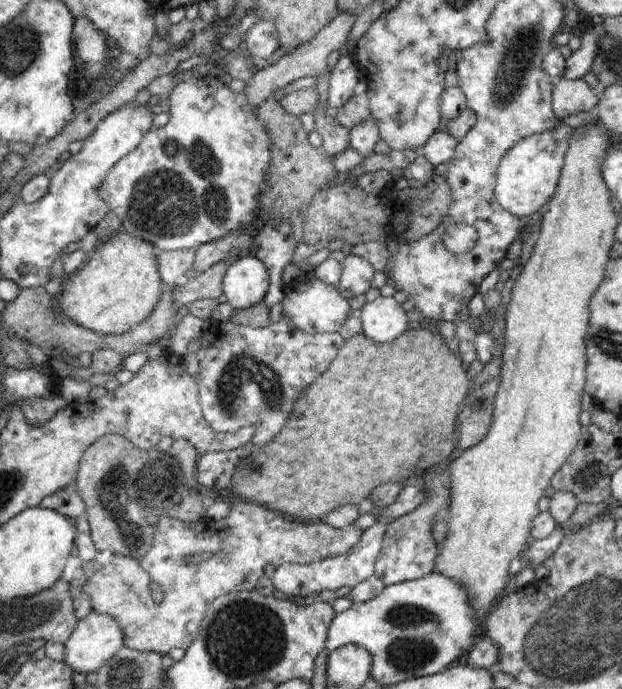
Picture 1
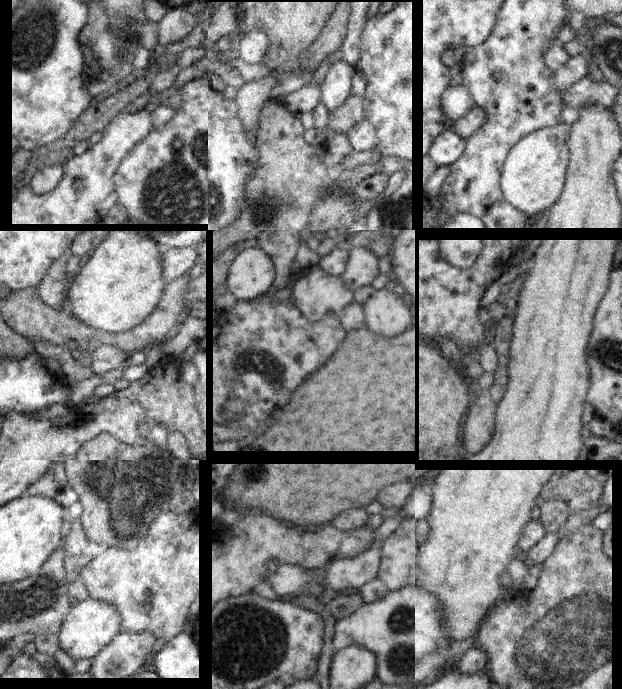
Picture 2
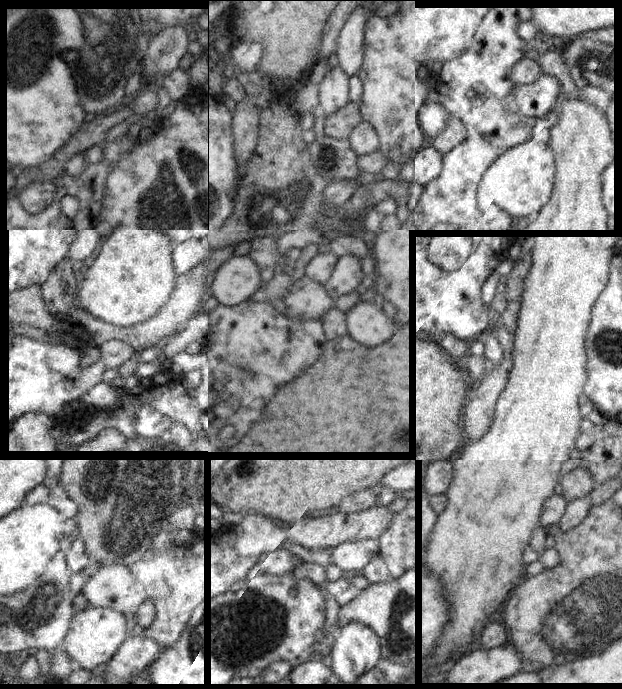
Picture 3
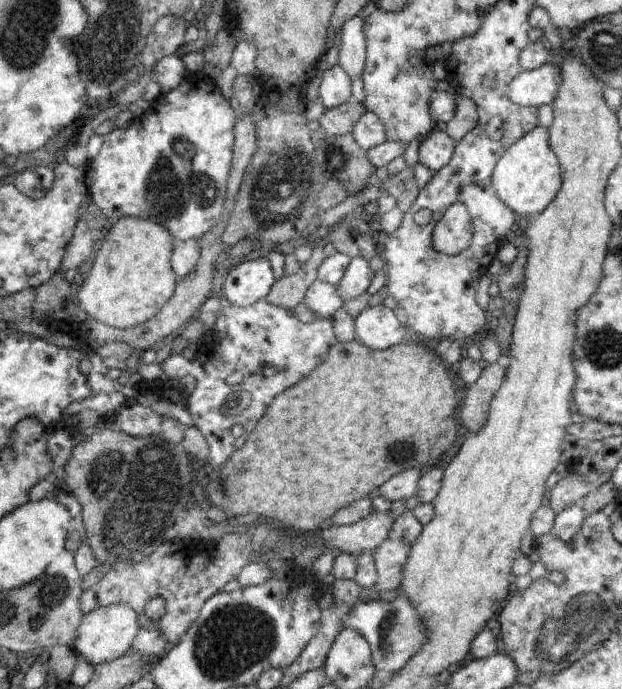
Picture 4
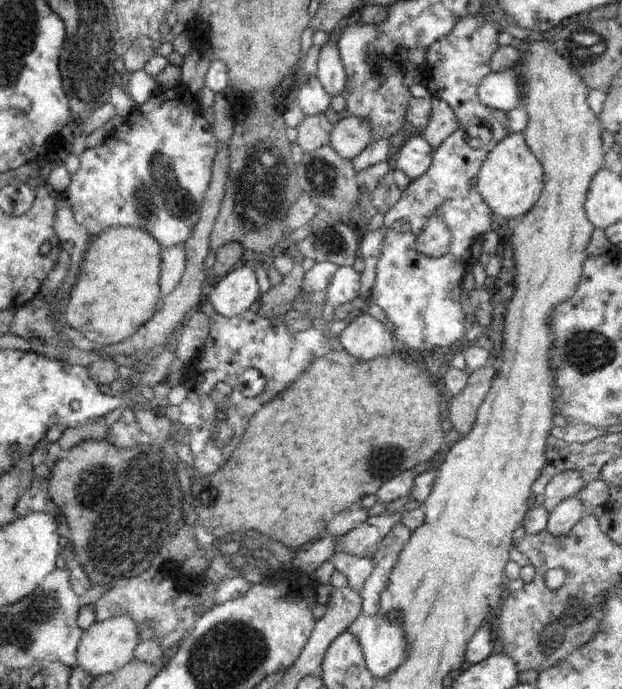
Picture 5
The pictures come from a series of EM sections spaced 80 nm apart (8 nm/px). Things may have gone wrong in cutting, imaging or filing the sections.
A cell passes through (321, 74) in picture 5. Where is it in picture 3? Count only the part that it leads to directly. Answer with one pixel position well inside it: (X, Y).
(351, 54)

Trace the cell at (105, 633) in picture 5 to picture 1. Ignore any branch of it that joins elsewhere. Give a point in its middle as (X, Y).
(96, 639)

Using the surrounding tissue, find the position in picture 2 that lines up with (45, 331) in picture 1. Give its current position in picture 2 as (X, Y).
(43, 332)

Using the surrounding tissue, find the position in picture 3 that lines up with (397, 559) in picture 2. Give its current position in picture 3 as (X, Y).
(400, 543)

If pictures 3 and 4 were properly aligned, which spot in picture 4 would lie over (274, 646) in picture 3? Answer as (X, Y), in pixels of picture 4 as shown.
(266, 658)

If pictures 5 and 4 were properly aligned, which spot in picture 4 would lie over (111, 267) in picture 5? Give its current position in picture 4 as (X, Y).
(128, 251)

